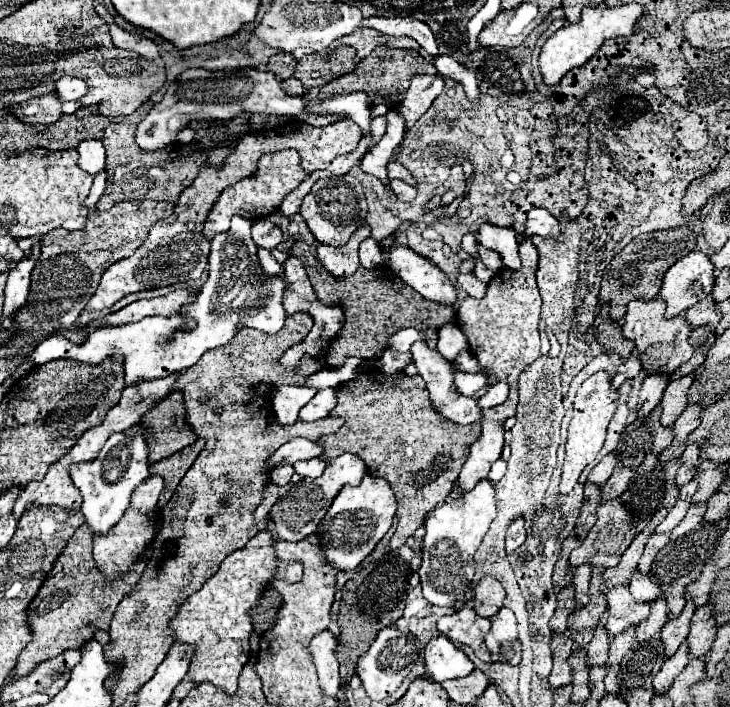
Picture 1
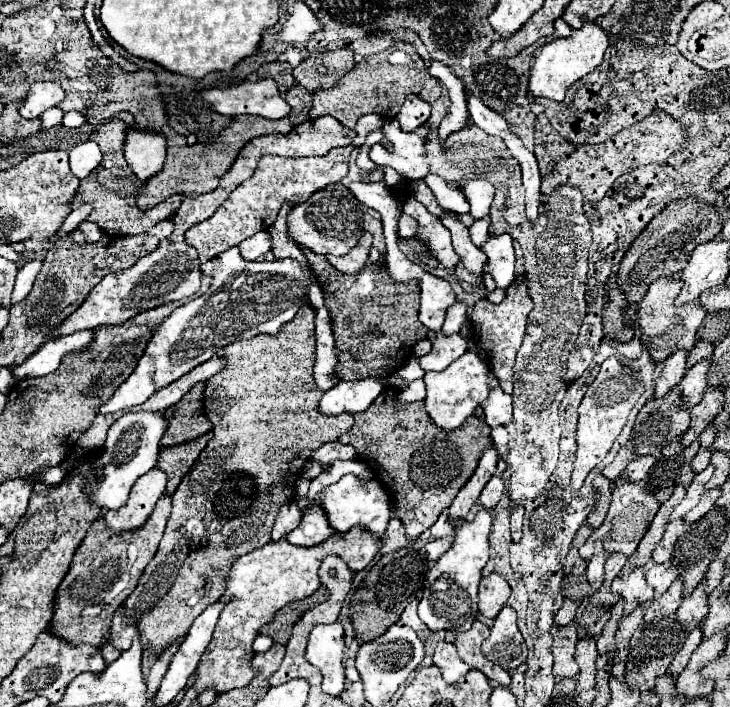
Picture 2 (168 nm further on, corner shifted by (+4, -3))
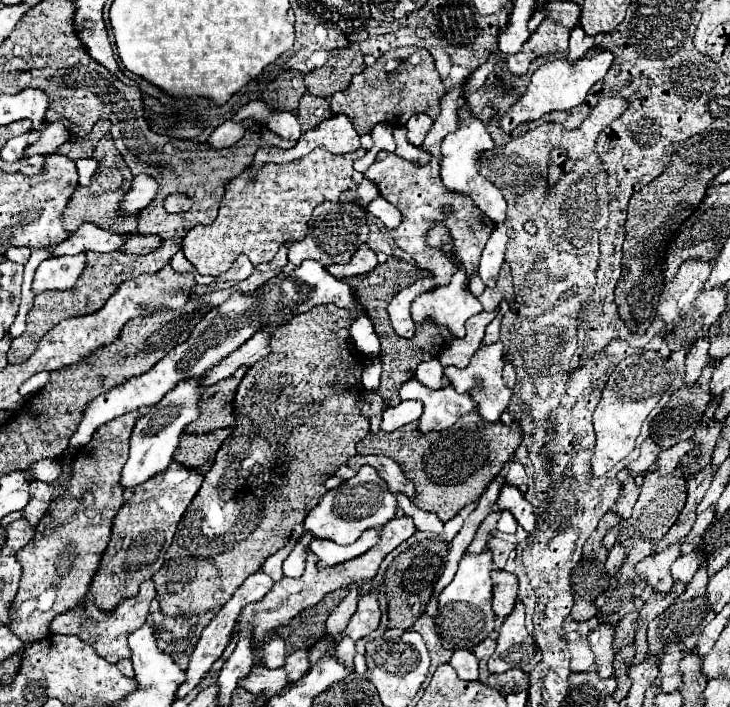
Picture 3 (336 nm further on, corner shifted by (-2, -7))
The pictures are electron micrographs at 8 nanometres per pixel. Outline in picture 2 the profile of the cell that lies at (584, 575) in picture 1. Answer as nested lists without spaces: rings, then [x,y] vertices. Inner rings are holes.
[[[598,543],[596,553],[592,555],[588,569],[586,569],[586,577],[588,577],[588,583],[592,585],[592,589],[600,589],[600,585],[604,581],[604,561],[606,559],[608,559],[608,553],[606,553],[604,545]]]

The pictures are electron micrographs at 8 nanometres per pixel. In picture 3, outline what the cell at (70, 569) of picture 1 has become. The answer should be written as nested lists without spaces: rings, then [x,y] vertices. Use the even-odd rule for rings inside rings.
[[[172,461],[166,471],[154,475],[140,489],[134,489],[132,497],[114,517],[110,543],[102,553],[98,573],[90,581],[88,595],[92,597],[94,605],[112,613],[120,601],[138,593],[142,581],[152,579],[152,575],[162,567],[164,553],[176,533],[176,525],[202,485],[202,479],[202,475]]]

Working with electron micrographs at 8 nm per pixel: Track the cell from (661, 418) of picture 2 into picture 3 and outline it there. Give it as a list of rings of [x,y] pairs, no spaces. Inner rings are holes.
[[[708,363],[706,369],[702,369],[702,377],[698,377],[698,381],[694,385],[672,393],[668,403],[664,405],[664,409],[654,417],[654,421],[650,425],[650,437],[654,441],[658,441],[658,445],[662,445],[662,449],[668,449],[680,441],[688,441],[694,435],[694,429],[698,427],[708,403],[712,401],[710,391],[708,391],[708,381],[712,377],[712,371],[714,371],[714,363]]]

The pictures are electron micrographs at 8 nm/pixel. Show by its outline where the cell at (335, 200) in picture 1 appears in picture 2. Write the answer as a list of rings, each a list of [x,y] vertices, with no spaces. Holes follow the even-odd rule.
[[[342,183],[328,185],[328,189],[316,191],[308,203],[298,205],[288,213],[288,235],[316,255],[346,255],[364,233],[362,215],[362,205],[348,191],[348,187]]]

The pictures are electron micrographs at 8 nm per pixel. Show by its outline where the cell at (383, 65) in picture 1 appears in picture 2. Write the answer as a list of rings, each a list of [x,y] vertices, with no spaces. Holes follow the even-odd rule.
[[[396,43],[390,49],[356,63],[356,67],[334,87],[316,91],[310,117],[316,119],[322,115],[332,115],[346,127],[354,127],[356,121],[366,113],[376,113],[382,119],[394,119],[406,97],[412,93],[428,103],[434,103],[440,97],[440,81],[428,73],[424,59],[416,53],[414,45]]]

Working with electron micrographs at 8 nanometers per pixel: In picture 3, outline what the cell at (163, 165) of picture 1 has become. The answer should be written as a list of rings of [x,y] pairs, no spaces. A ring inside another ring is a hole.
[[[106,133],[96,149],[94,149],[94,159],[100,161],[100,167],[98,171],[94,173],[92,177],[92,183],[88,187],[78,187],[64,213],[62,213],[62,219],[64,219],[64,227],[68,231],[76,231],[82,223],[94,223],[98,225],[100,229],[106,229],[110,233],[118,233],[118,235],[130,235],[130,233],[136,233],[138,231],[138,219],[136,215],[122,215],[122,195],[126,195],[130,191],[130,185],[132,185],[132,173],[128,169],[128,165],[124,163],[122,155],[118,153],[118,149],[114,147],[114,139],[110,133]]]

